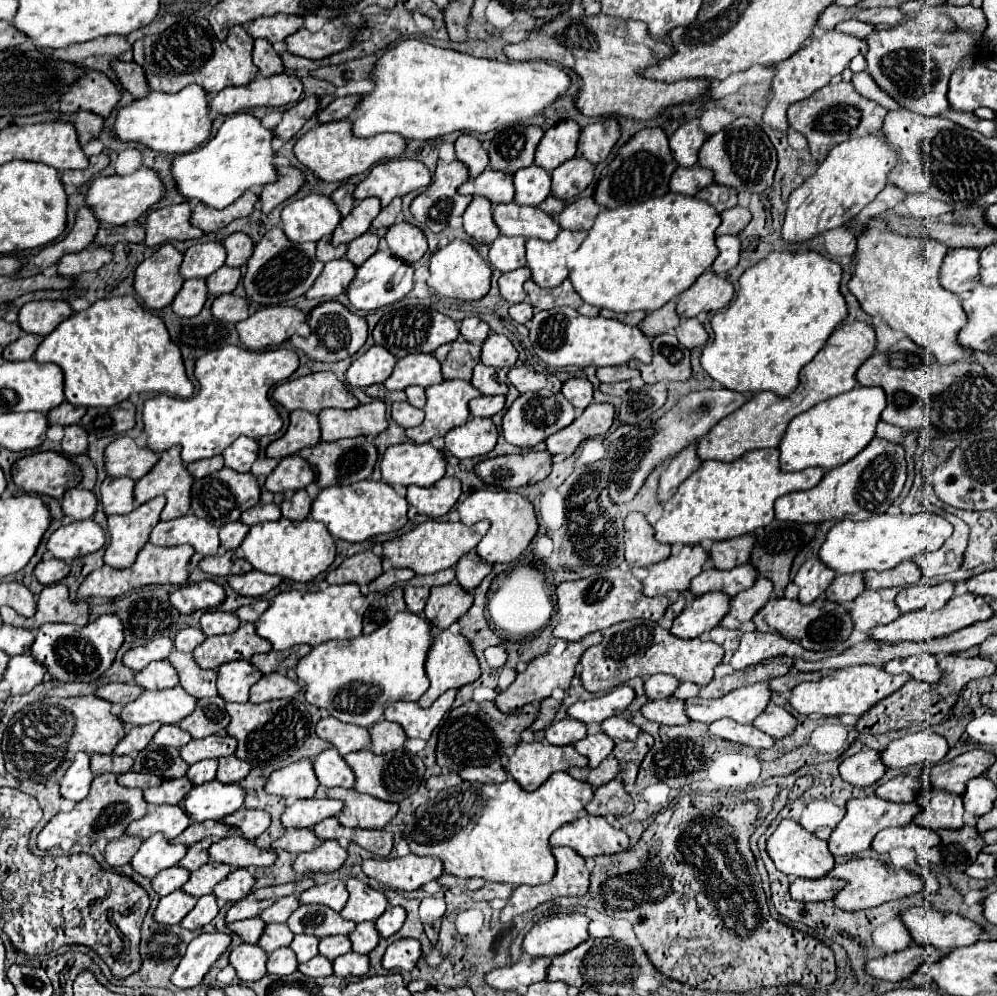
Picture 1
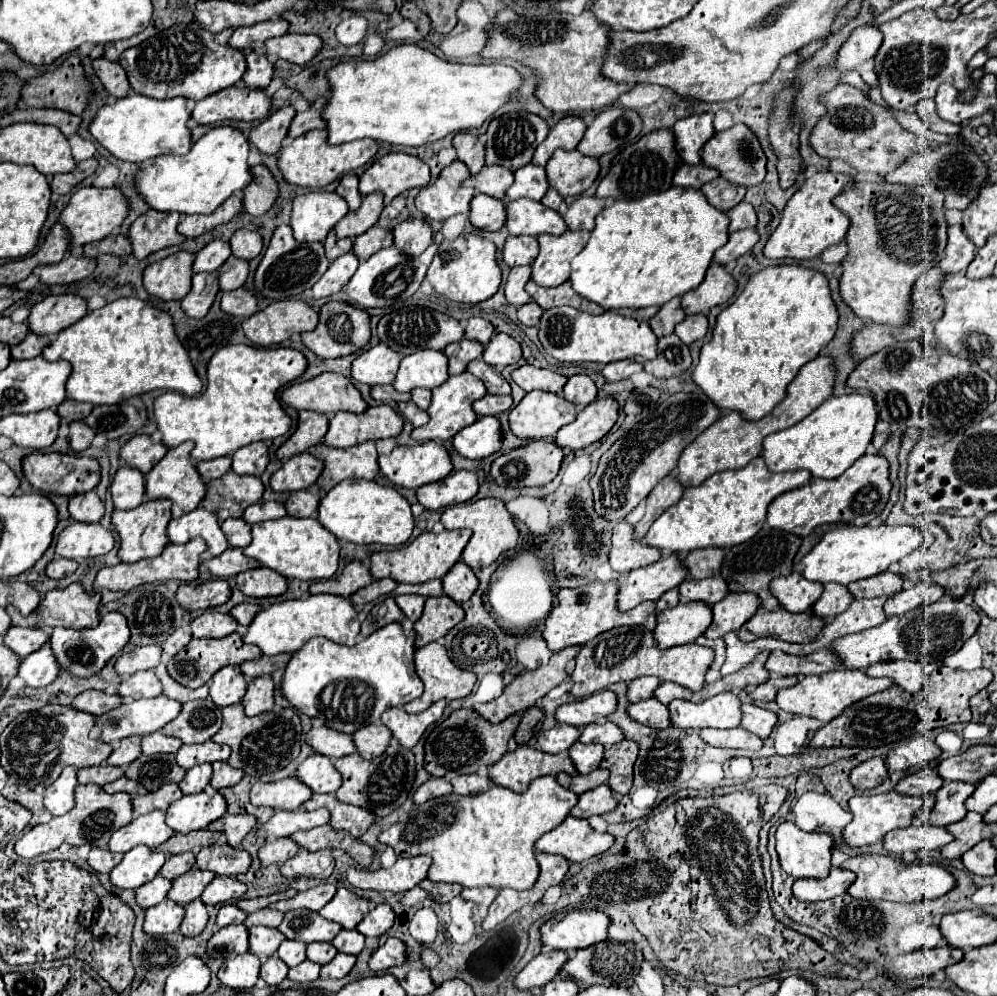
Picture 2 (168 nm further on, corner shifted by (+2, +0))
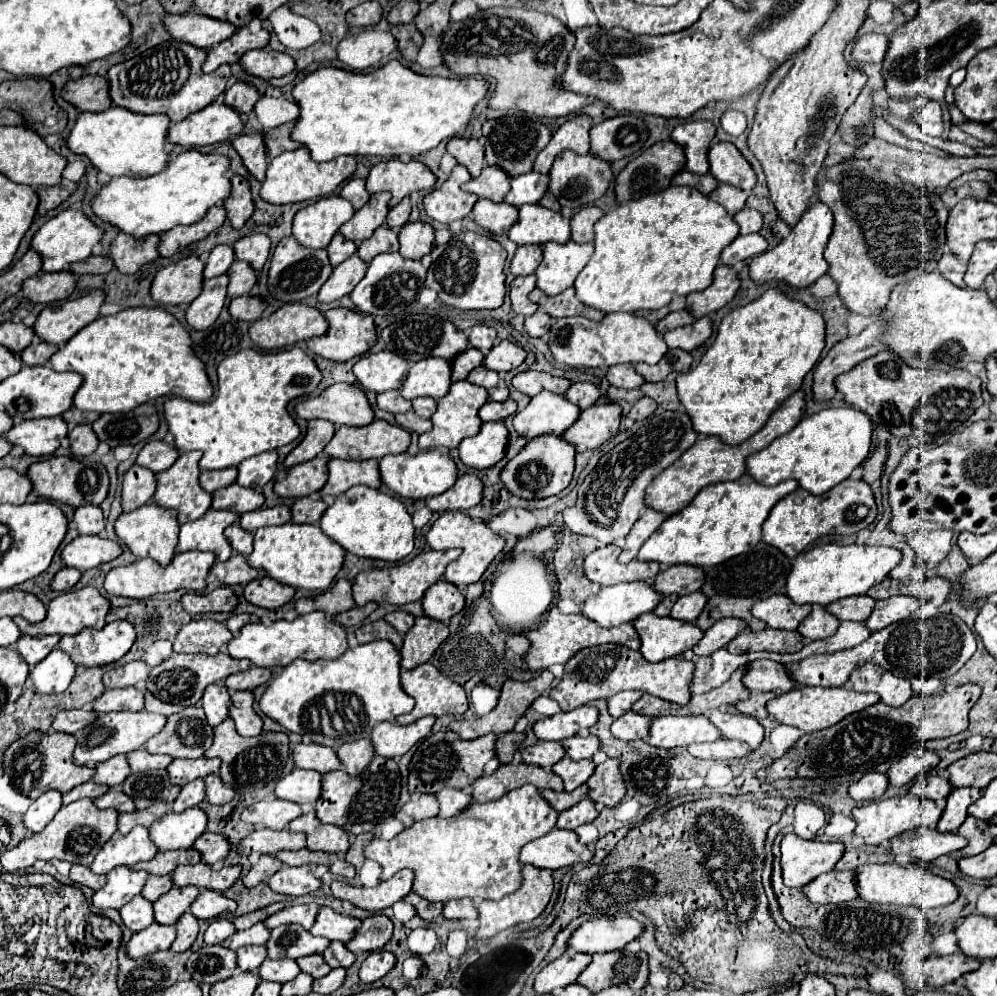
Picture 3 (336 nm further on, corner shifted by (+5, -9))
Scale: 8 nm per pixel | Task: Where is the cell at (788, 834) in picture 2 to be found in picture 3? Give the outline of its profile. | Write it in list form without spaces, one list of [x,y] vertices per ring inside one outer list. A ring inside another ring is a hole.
[[[786,834],[780,842],[780,852],[784,884],[790,888],[802,888],[820,874],[834,870],[836,862],[844,854],[844,844],[824,844],[816,840],[802,840],[796,834]]]

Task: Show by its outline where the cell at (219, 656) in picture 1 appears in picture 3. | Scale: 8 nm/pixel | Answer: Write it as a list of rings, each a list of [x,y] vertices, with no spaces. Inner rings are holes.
[[[172,654],[166,662],[162,662],[160,666],[154,666],[150,670],[150,678],[148,678],[148,690],[168,702],[168,704],[182,704],[182,706],[194,706],[208,684],[214,682],[222,682],[226,680],[230,674],[248,670],[250,662],[248,660],[238,660],[238,658],[228,658],[226,654],[216,654],[216,656],[206,656],[206,654]]]

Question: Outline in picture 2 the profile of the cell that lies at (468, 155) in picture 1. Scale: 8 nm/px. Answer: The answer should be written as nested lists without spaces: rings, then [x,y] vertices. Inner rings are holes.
[[[457,133],[453,137],[453,147],[457,149],[459,161],[463,161],[469,167],[471,175],[475,175],[475,173],[479,173],[479,169],[483,169],[483,165],[485,165],[485,147],[475,135]]]

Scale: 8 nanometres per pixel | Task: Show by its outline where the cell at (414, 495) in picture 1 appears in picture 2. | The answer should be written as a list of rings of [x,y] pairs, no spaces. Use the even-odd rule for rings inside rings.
[[[453,471],[449,477],[437,483],[429,483],[417,489],[417,499],[425,509],[443,509],[455,503],[465,503],[473,499],[479,491],[477,473],[473,471]]]

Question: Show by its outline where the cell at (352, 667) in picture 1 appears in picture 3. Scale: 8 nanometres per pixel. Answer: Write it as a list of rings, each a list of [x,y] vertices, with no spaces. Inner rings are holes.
[[[376,640],[370,644],[360,644],[356,648],[346,650],[336,660],[316,660],[308,662],[298,658],[296,662],[290,662],[282,674],[278,674],[264,696],[260,698],[260,708],[266,716],[280,722],[288,732],[298,732],[302,736],[312,736],[312,742],[330,746],[332,750],[338,750],[344,742],[352,742],[356,738],[368,738],[374,724],[390,720],[394,722],[400,714],[406,714],[414,708],[414,698],[404,692],[400,686],[400,652],[392,646],[392,642]]]

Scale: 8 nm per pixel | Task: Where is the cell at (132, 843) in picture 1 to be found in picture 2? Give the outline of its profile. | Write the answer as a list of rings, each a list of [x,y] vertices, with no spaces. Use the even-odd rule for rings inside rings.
[[[91,847],[87,855],[87,863],[97,873],[111,873],[113,867],[121,863],[121,859],[123,859],[121,853],[107,853],[107,849],[95,849],[95,847]]]

